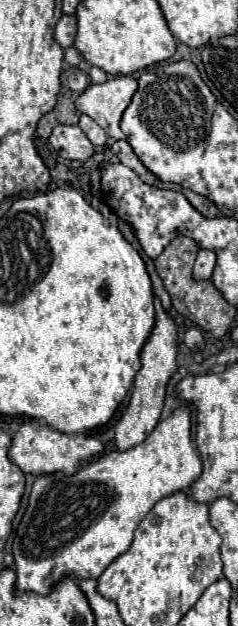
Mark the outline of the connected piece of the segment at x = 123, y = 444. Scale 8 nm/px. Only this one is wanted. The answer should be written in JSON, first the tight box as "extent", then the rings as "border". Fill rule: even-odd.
{"extent":[116,300,178,450],"border":[[[154,300],[156,313],[156,321],[142,352],[140,352],[140,362],[142,368],[136,374],[134,380],[134,390],[128,402],[126,412],[122,414],[120,422],[116,424],[116,448],[118,450],[128,450],[136,444],[140,444],[144,438],[148,438],[148,434],[154,430],[154,426],[158,424],[162,406],[164,406],[164,394],[166,394],[166,384],[170,380],[170,376],[176,372],[176,356],[178,356],[178,328],[176,322],[164,312],[160,300]]]}

